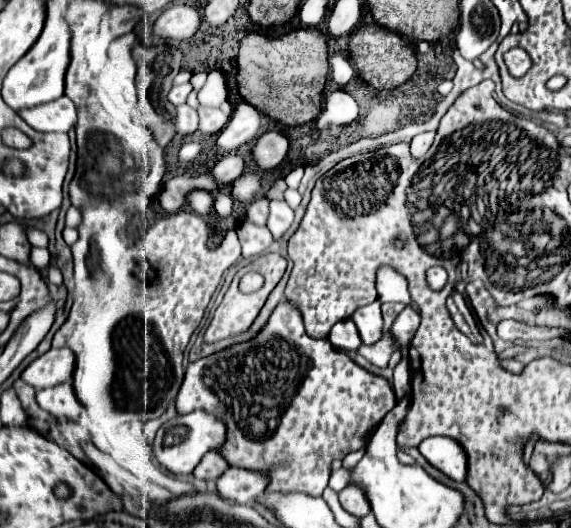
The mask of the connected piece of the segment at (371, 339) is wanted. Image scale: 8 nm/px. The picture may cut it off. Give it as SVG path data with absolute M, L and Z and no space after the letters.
M379 301L357 309L351 316L361 335L363 343L372 345L377 343L383 337L383 317L381 317L381 309L379 309Z

